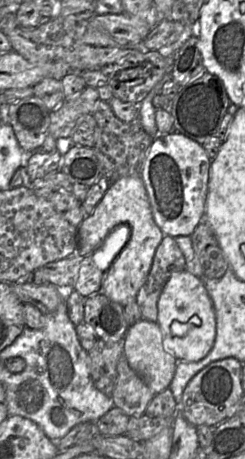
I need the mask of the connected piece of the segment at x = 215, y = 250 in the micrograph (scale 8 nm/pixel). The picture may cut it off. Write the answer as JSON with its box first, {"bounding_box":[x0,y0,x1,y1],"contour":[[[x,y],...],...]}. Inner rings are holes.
{"bounding_box":[190,221,229,279],"contour":[[[204,221],[200,222],[190,237],[204,276],[209,279],[221,278],[229,268],[229,263],[210,226]]]}

